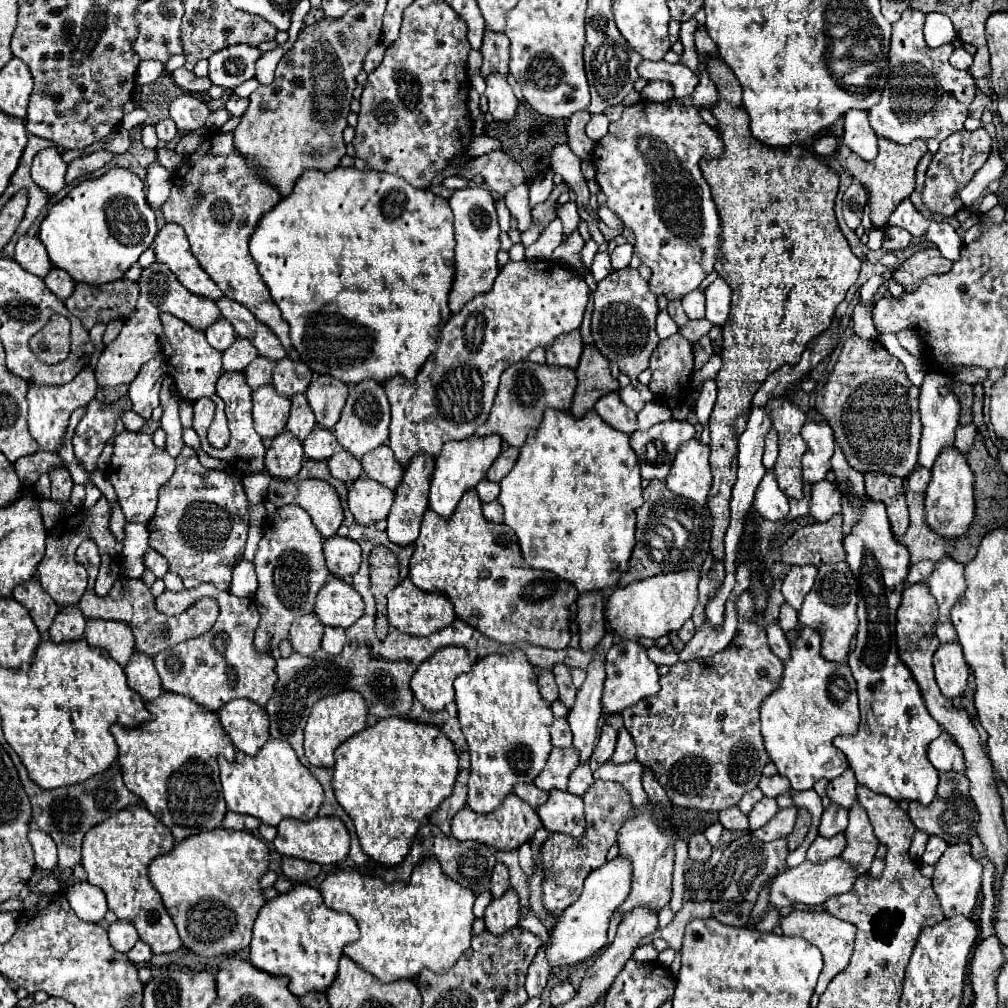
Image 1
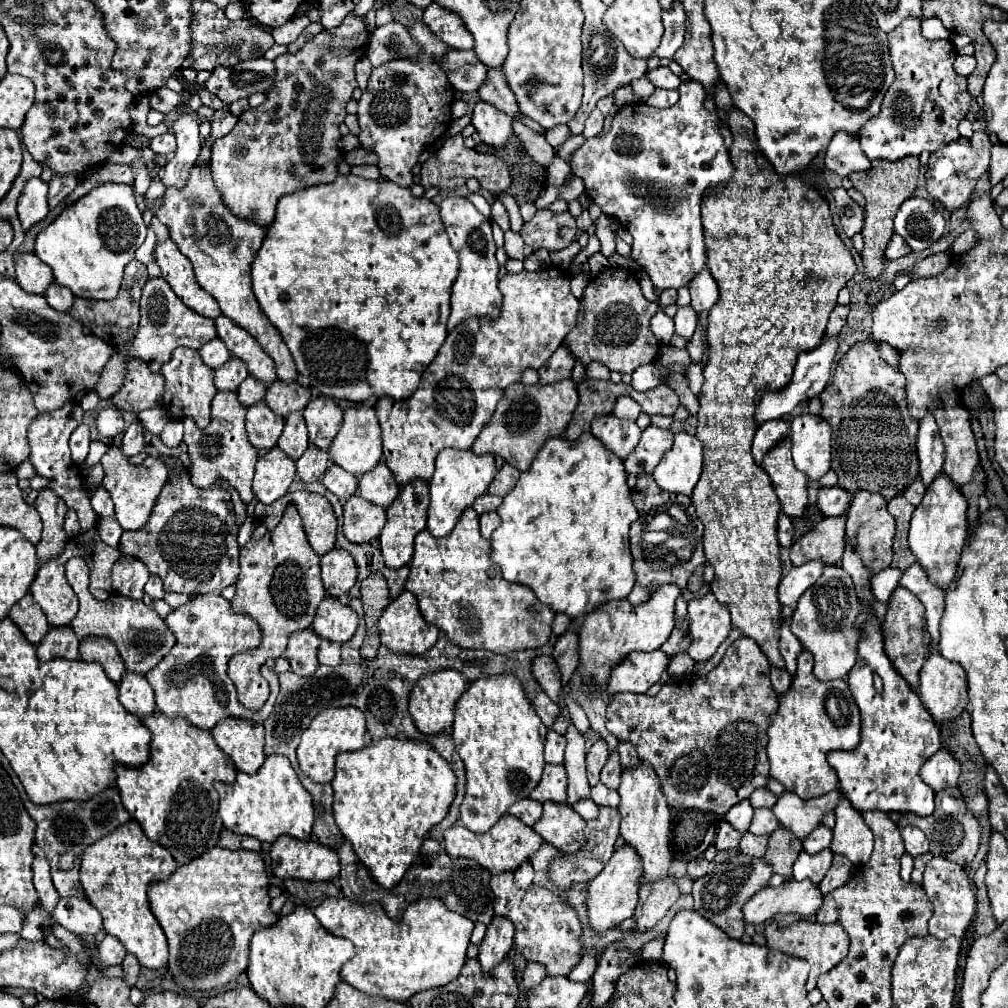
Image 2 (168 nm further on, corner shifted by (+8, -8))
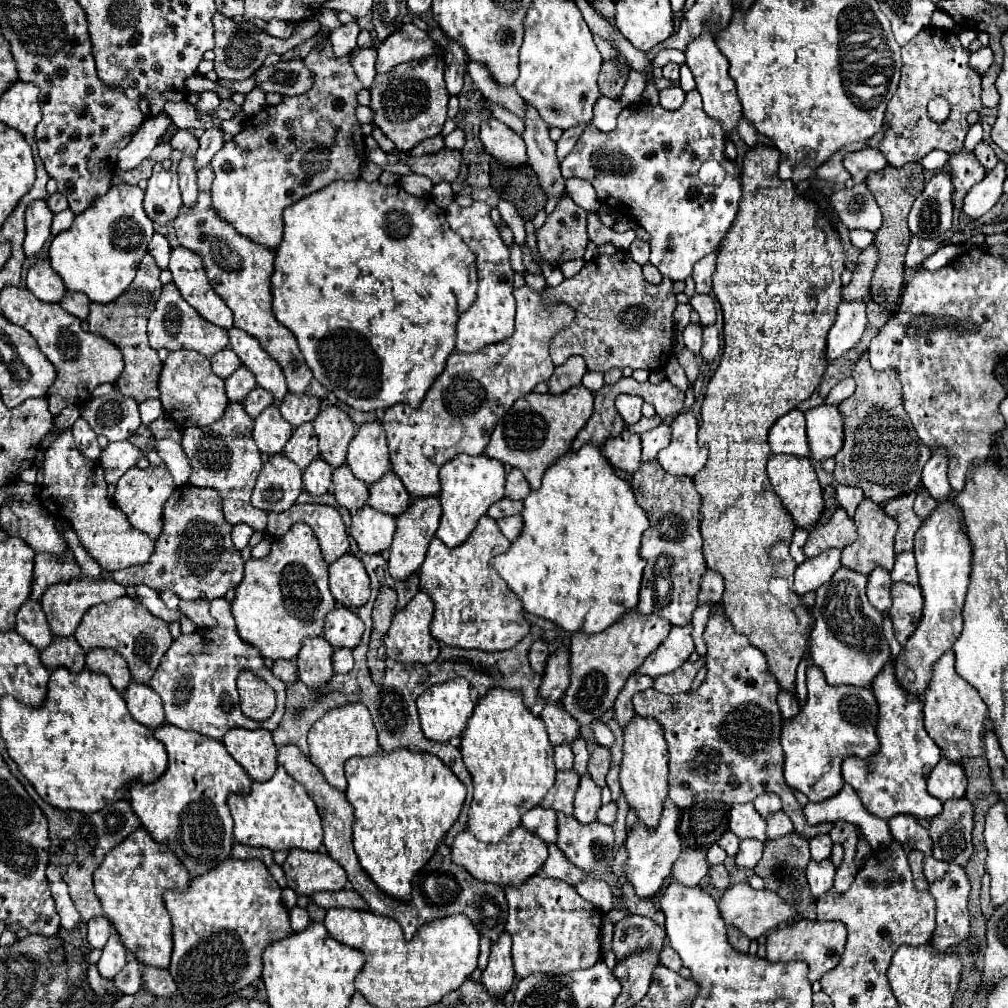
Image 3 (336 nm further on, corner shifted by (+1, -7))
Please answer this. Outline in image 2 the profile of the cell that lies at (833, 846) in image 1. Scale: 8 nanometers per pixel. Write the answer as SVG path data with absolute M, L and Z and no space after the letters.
M829 848L817 852L817 854L807 854L805 850L799 854L799 858L793 864L793 878L795 880L805 880L809 878L811 882L821 882L825 872L829 870L833 860L833 852Z

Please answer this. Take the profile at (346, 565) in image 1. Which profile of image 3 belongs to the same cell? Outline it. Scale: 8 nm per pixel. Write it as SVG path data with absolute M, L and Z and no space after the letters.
M346 553L330 565L330 591L348 609L366 605L370 599L370 579L358 557Z

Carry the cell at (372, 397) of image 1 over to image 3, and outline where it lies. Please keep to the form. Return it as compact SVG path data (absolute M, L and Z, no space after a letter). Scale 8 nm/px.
M378 421L364 423L358 427L358 431L348 447L346 463L352 469L354 477L364 481L368 487L390 471L386 435Z

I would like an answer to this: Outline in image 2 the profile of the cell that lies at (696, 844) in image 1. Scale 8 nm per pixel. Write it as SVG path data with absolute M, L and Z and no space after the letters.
M697 858L697 860L691 860L691 862L687 864L687 874L693 876L695 880L697 880L699 876L705 876L707 872L709 872L709 862L707 862L705 858Z

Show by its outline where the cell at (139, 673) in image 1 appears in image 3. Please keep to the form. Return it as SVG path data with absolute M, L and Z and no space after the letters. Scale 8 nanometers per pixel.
M132 681L124 693L124 701L128 705L130 715L138 723L146 725L148 729L158 729L164 725L164 709L160 697L148 685Z

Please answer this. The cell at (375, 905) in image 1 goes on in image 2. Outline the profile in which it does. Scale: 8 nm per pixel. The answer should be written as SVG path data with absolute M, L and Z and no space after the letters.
M325 898L313 912L319 922L337 936L355 944L355 956L341 968L341 978L369 996L383 996L407 1002L415 992L445 986L459 976L465 964L465 950L473 924L469 918L451 912L439 898L411 902L401 920L391 920L379 902L359 904L349 898Z

